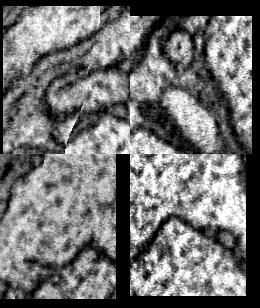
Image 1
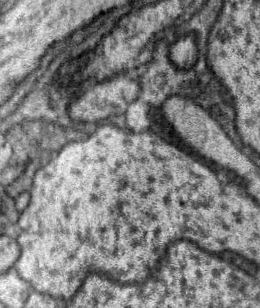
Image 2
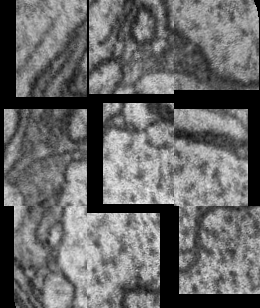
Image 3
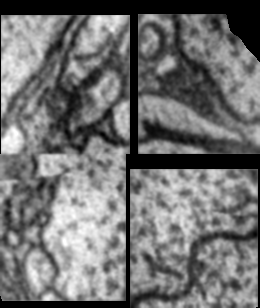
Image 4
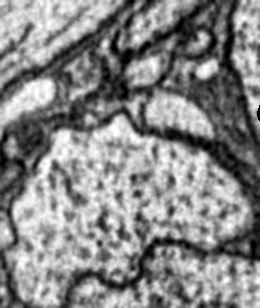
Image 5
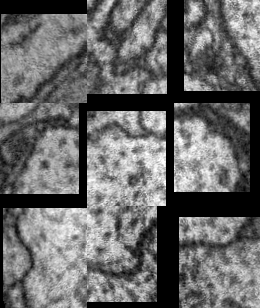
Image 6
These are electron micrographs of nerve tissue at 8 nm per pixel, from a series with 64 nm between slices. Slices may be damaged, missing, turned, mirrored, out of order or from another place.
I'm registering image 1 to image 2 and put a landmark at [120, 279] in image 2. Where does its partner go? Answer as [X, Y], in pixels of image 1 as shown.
[111, 256]

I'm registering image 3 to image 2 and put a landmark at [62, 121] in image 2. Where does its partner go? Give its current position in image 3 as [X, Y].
[58, 154]

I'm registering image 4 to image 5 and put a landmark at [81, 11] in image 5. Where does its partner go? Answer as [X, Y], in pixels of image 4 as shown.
[25, 49]

